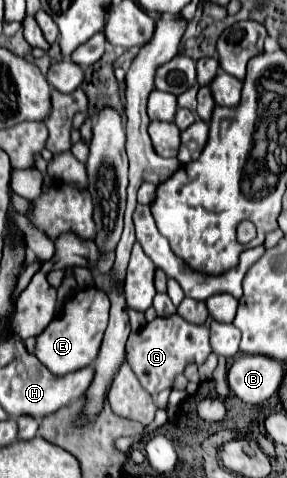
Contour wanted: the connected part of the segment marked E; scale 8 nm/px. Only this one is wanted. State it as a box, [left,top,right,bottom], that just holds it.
[35,288,109,376]

